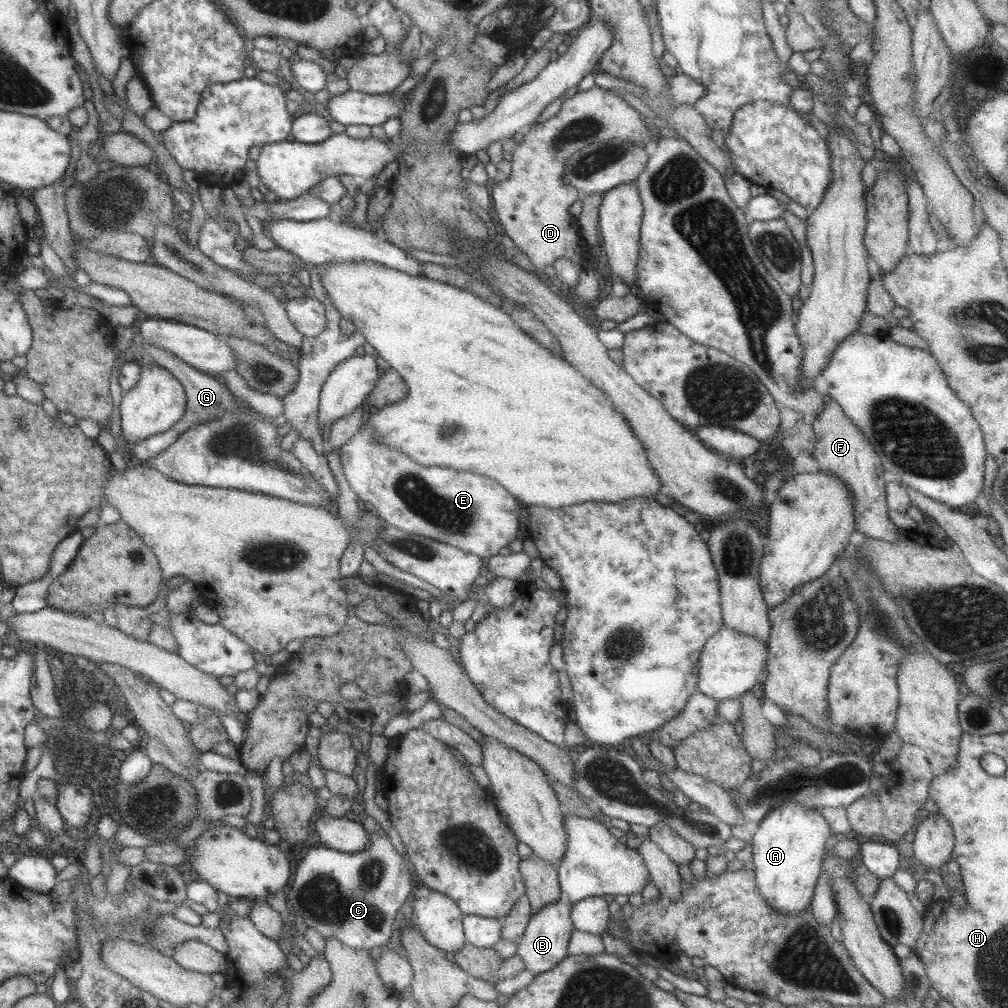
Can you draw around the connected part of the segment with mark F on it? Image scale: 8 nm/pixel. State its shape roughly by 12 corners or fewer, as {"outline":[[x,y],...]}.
{"outline":[[831,398],[810,427],[818,470],[853,496],[854,528],[897,542],[884,468]]}

